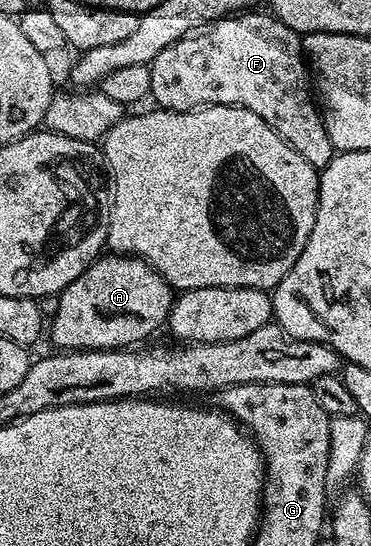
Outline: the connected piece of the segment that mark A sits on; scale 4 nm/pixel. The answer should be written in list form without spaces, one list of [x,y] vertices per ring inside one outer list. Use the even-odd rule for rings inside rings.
[[[106,253],[57,296],[58,308],[54,324],[48,327],[48,339],[50,335],[58,346],[55,348],[66,351],[130,349],[145,344],[142,342],[169,320],[175,298],[165,277],[146,260]]]

